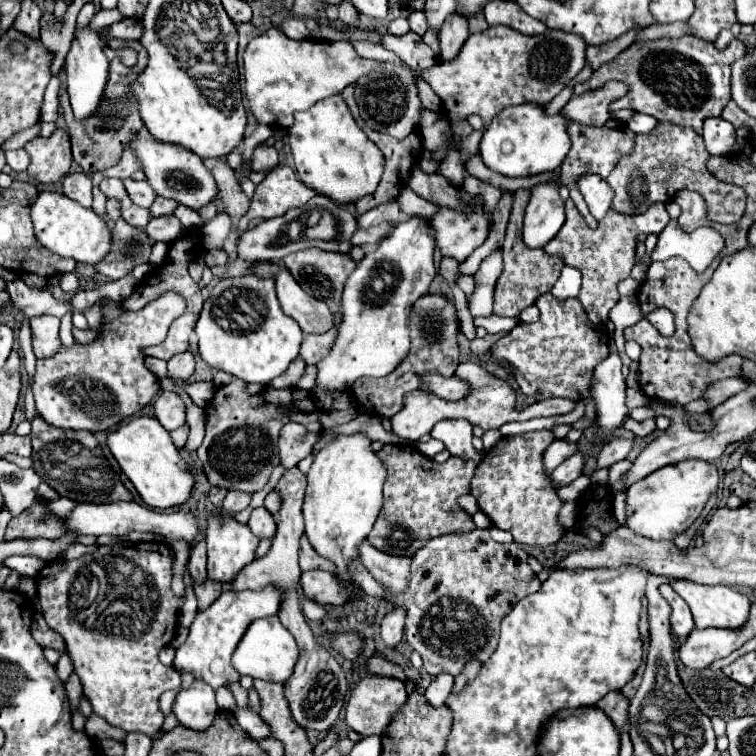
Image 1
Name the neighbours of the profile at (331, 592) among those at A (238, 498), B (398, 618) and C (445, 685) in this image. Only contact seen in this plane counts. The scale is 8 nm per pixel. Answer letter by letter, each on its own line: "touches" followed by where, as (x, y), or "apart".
A: apart
B: apart
C: apart

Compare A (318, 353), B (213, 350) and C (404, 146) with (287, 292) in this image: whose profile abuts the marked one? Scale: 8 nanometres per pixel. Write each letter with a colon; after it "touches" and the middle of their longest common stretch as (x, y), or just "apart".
A: touches (326, 331)
B: touches (278, 300)
C: apart

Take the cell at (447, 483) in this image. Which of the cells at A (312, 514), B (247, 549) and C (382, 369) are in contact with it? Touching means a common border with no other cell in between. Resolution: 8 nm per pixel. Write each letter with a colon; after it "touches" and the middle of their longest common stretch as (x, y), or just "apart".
A: touches (381, 491)
B: apart
C: apart

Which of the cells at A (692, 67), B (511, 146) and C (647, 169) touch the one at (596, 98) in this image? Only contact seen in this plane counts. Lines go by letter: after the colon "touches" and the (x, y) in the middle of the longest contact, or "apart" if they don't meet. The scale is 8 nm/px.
A: touches (605, 84)
B: touches (564, 116)
C: apart

